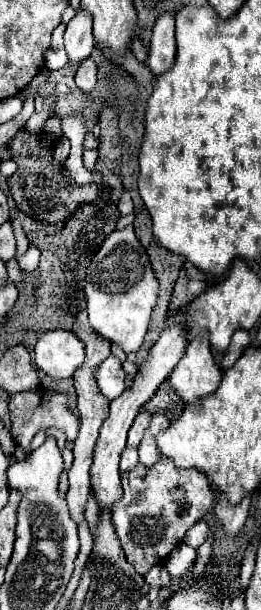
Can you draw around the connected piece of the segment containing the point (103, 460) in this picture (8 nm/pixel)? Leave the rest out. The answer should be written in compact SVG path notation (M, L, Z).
M169 325L159 341L153 345L149 357L145 359L145 363L139 367L139 373L135 375L133 387L125 389L121 397L111 401L111 411L107 415L107 421L103 421L103 429L99 433L97 445L95 445L95 453L93 453L93 465L91 465L91 493L99 505L99 509L113 509L115 501L119 501L119 497L123 495L121 491L121 473L119 473L119 459L121 453L125 449L125 439L127 439L127 431L131 427L131 423L135 421L139 409L155 395L155 391L159 389L159 385L171 375L171 371L175 369L175 365L179 363L179 359L185 353L187 341L185 341L187 333L183 333L183 327L177 325Z

